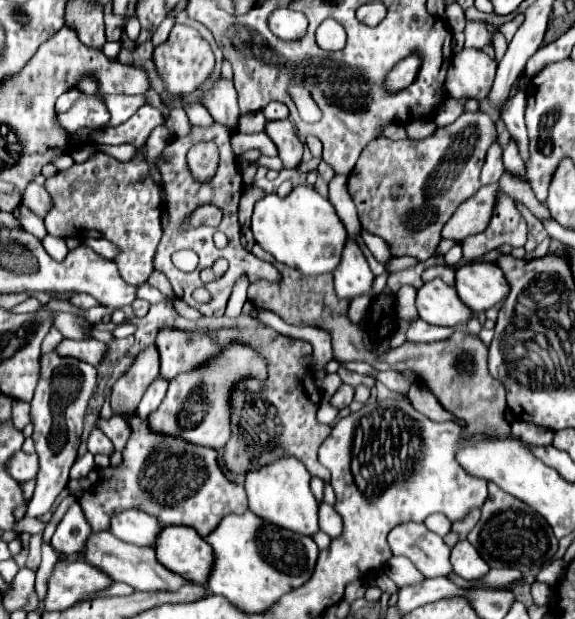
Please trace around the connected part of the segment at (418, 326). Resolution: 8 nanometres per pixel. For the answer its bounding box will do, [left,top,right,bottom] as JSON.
[406,319,454,343]

